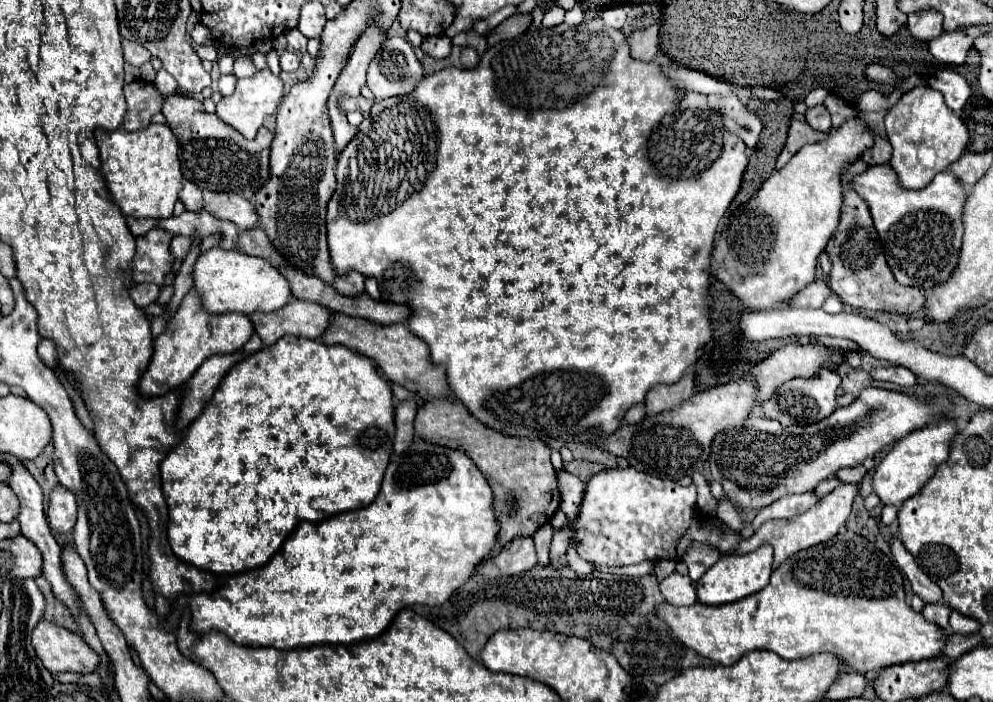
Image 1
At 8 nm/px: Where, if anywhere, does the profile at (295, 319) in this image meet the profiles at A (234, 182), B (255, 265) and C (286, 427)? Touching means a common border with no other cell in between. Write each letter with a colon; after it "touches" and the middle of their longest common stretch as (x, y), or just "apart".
A: apart
B: touches (271, 311)
C: touches (292, 335)

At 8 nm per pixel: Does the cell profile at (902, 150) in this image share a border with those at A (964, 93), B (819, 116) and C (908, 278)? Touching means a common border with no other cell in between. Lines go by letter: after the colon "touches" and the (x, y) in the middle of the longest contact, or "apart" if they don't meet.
A: touches (943, 98)
B: apart
C: touches (913, 188)

